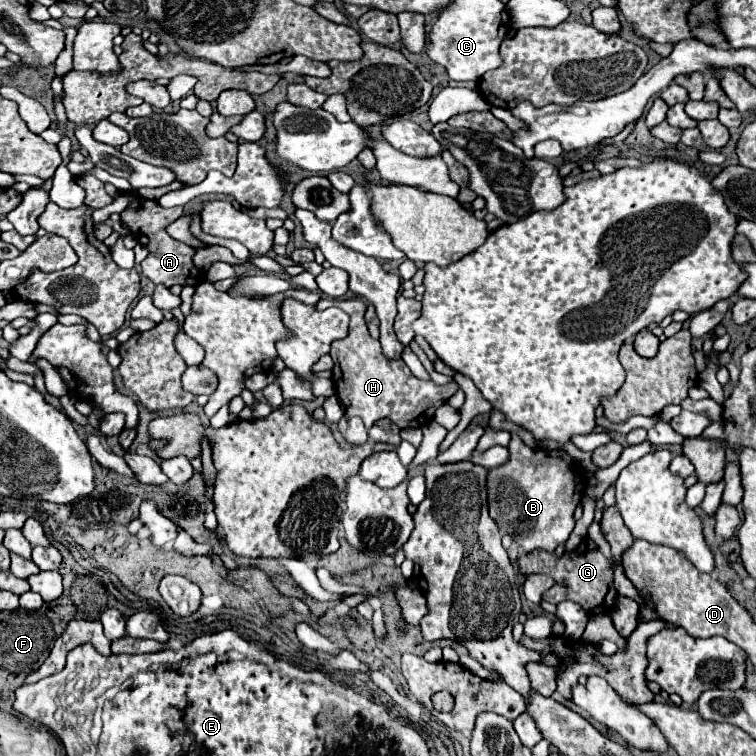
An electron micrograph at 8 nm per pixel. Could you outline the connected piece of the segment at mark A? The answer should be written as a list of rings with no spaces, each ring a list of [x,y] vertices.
[[[128,193],[128,195],[130,195],[130,207],[122,213],[122,221],[128,225],[128,231],[136,239],[140,239],[140,243],[144,243],[148,249],[148,257],[142,261],[142,275],[146,275],[152,283],[168,283],[168,287],[202,283],[206,279],[206,273],[202,269],[198,269],[192,261],[192,257],[196,253],[194,247],[180,243],[166,233],[166,227],[182,215],[182,207],[164,209],[164,207],[156,205],[156,201],[146,201],[136,193]]]

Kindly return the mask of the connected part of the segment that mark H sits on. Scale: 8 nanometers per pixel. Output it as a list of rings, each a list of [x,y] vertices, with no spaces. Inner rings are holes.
[[[324,297],[316,307],[326,309],[332,305],[340,307],[350,315],[348,335],[332,343],[332,351],[330,351],[330,355],[336,359],[336,363],[342,369],[342,383],[338,383],[336,395],[344,403],[346,415],[360,415],[368,429],[382,417],[392,419],[400,429],[422,427],[430,419],[434,419],[436,409],[444,405],[460,389],[460,385],[454,379],[446,385],[436,385],[434,381],[422,381],[408,369],[408,365],[402,359],[384,357],[380,341],[370,337],[364,321],[366,301]]]

